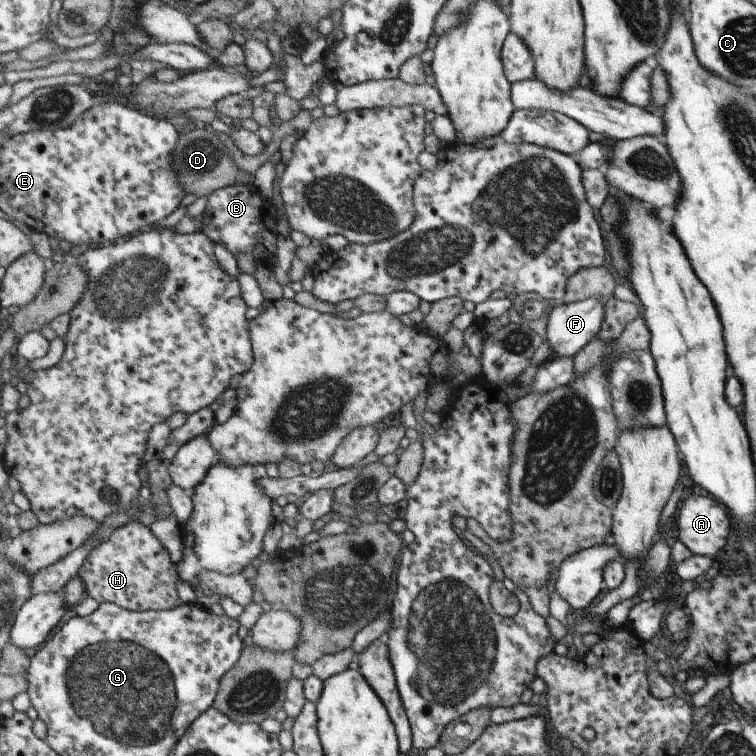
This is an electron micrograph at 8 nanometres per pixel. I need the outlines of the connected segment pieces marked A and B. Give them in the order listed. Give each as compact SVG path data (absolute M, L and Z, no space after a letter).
M689 496L677 504L677 537L693 554L709 558L722 549L730 534L731 526L726 510L709 496Z
M236 183L213 192L207 201L202 218L202 232L210 236L213 243L223 245L234 256L251 253L254 260L271 263L277 252L277 210L271 200L263 197L252 185Z

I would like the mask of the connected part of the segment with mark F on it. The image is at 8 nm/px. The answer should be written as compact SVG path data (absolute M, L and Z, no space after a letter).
M591 298L575 303L565 302L551 308L546 328L546 342L552 349L550 357L565 359L575 357L599 335L606 320L605 303L601 299Z

